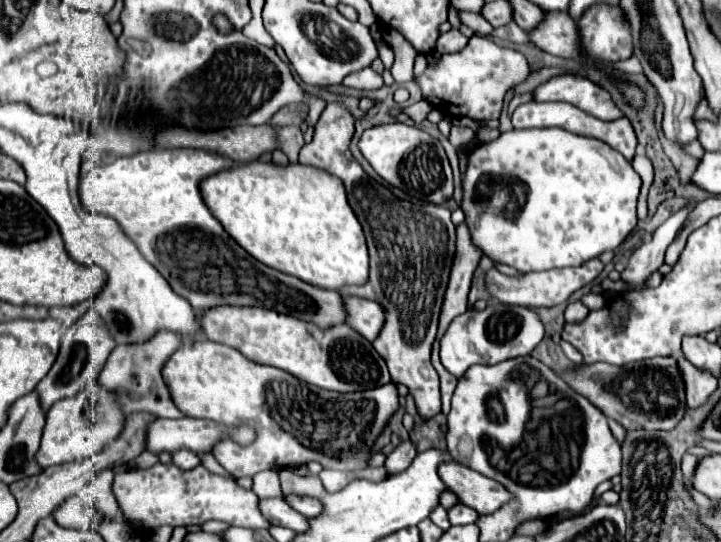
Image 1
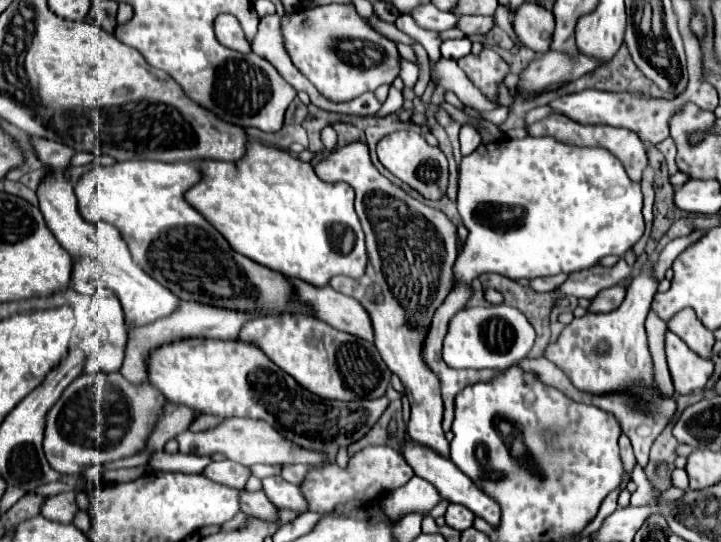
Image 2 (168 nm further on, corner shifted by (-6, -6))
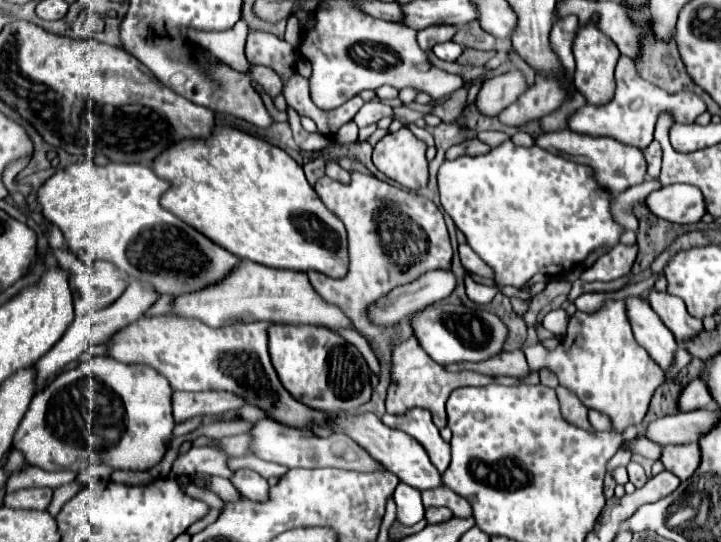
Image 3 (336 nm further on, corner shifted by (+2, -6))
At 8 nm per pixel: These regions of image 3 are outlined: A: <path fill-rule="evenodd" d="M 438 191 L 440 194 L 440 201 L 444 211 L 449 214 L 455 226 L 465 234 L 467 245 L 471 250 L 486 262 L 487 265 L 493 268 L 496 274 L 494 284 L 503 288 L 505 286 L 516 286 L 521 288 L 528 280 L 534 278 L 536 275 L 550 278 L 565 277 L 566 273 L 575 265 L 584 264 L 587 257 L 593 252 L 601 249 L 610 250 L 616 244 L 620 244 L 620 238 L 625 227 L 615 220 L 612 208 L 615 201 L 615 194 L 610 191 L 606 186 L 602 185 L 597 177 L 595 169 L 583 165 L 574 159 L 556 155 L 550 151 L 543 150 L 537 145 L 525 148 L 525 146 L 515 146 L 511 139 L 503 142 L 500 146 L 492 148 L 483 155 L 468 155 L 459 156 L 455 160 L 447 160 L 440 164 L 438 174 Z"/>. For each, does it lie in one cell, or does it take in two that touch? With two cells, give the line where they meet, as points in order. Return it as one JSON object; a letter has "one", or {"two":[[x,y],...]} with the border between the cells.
{"A":"one"}

